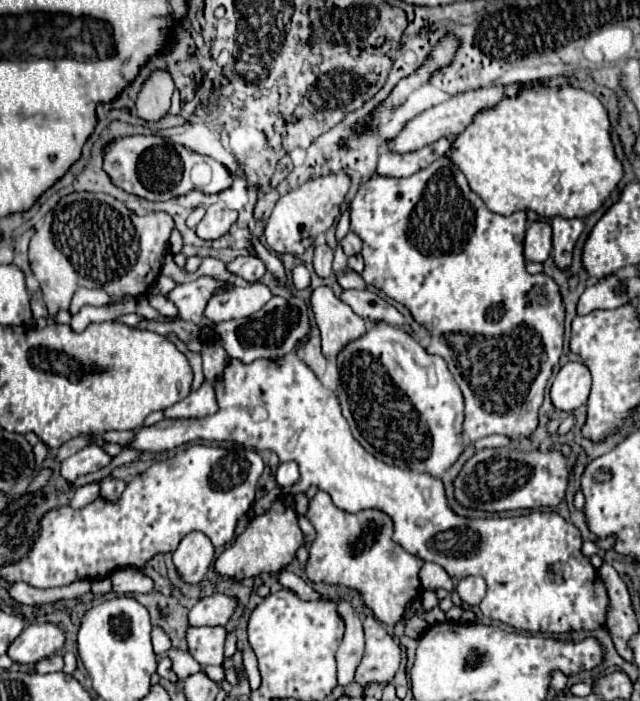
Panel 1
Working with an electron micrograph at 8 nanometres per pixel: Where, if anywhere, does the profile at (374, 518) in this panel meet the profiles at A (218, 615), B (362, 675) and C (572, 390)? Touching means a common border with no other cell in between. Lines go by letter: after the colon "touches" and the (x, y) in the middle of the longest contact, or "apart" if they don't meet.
A: apart
B: touches (377, 619)
C: apart

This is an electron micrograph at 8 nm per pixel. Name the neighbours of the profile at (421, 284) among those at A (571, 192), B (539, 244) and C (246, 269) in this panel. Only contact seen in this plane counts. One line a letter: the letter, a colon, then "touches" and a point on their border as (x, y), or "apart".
A: touches (478, 194)
B: touches (523, 243)
C: apart

